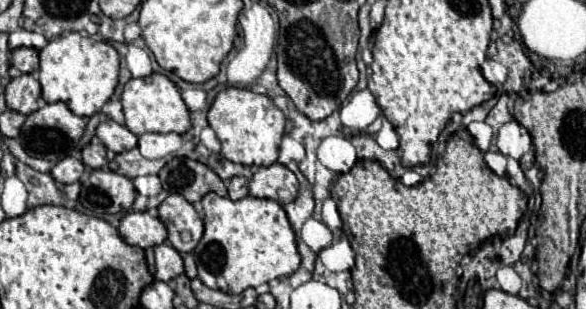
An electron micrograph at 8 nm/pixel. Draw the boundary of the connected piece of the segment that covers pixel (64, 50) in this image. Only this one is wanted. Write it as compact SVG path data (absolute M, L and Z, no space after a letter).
M78 32L50 40L40 50L38 80L46 102L64 102L76 116L94 116L110 100L118 84L118 52L106 40L94 40Z

